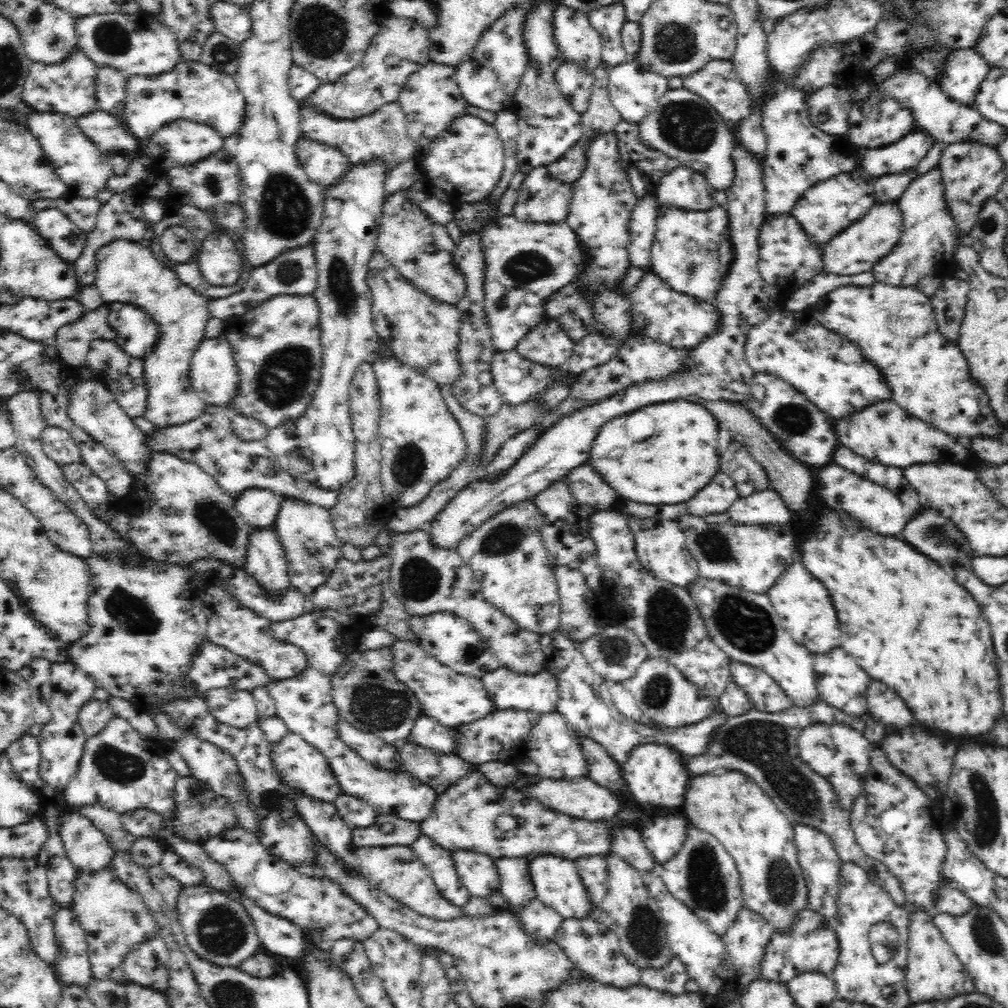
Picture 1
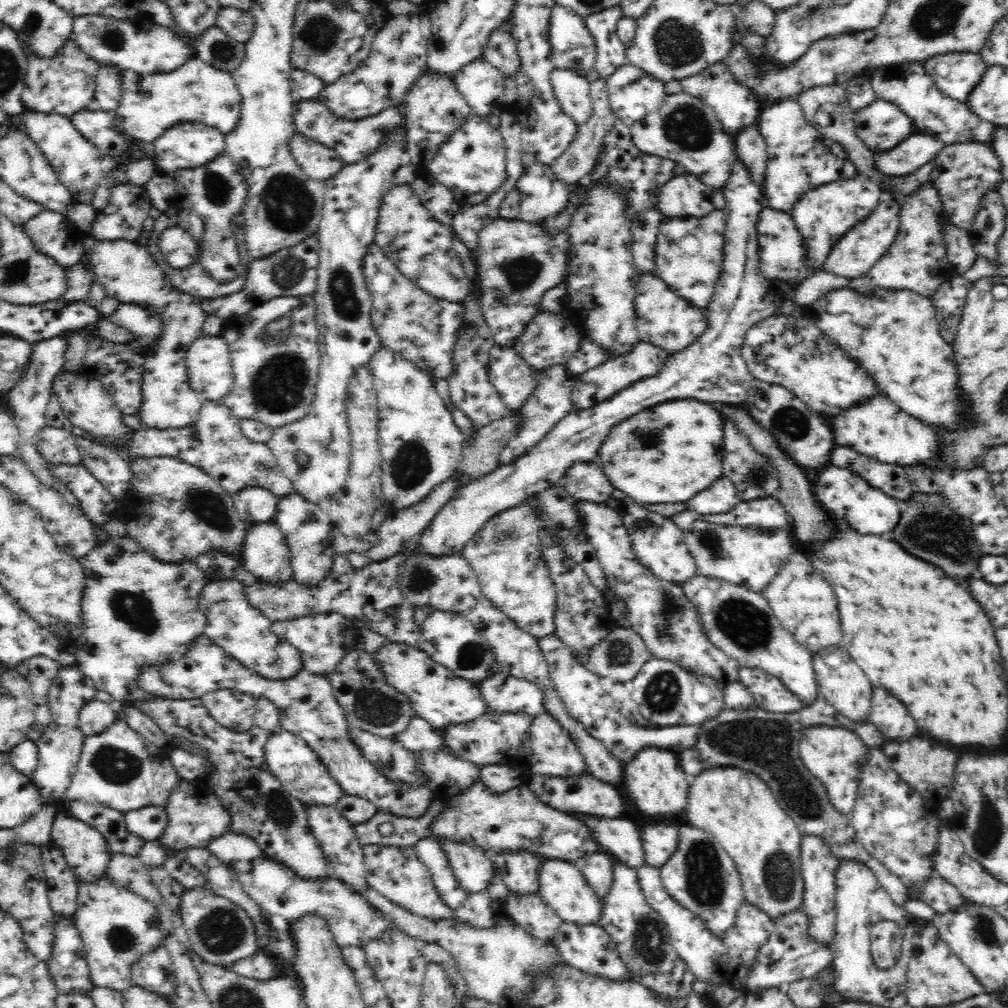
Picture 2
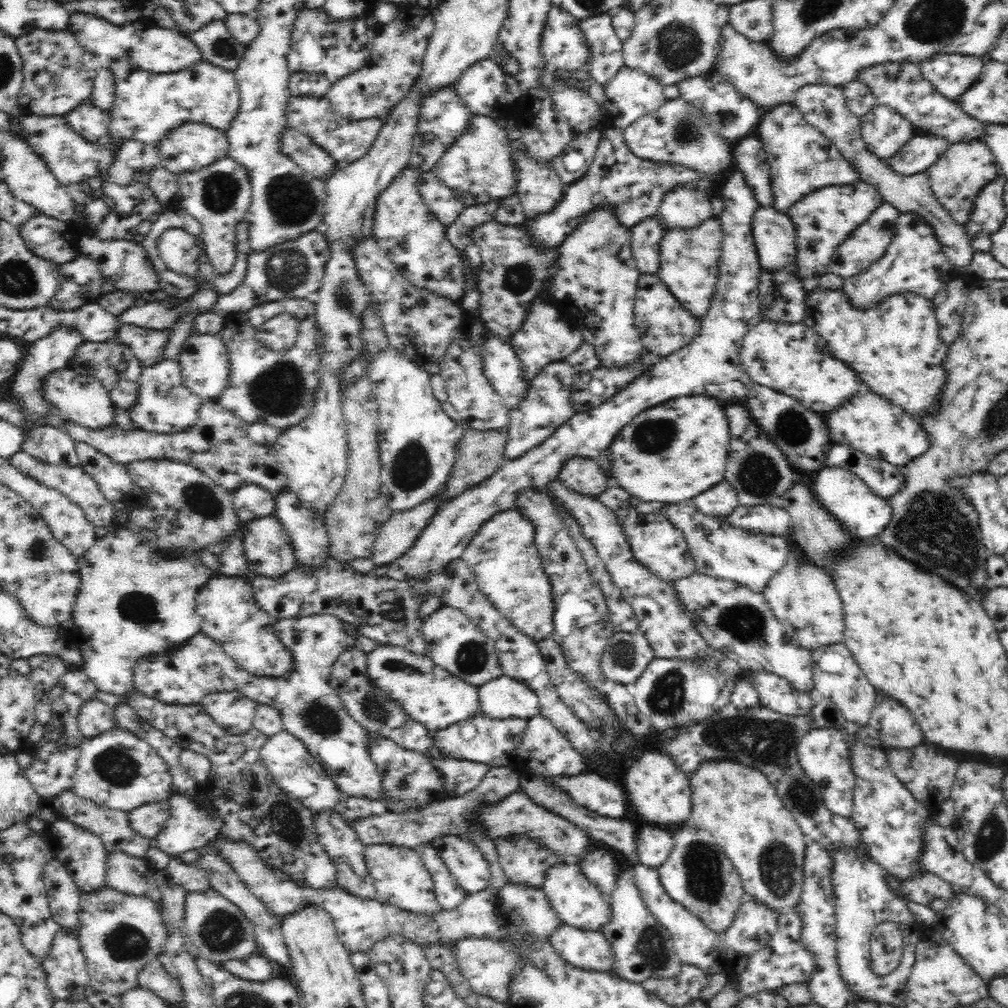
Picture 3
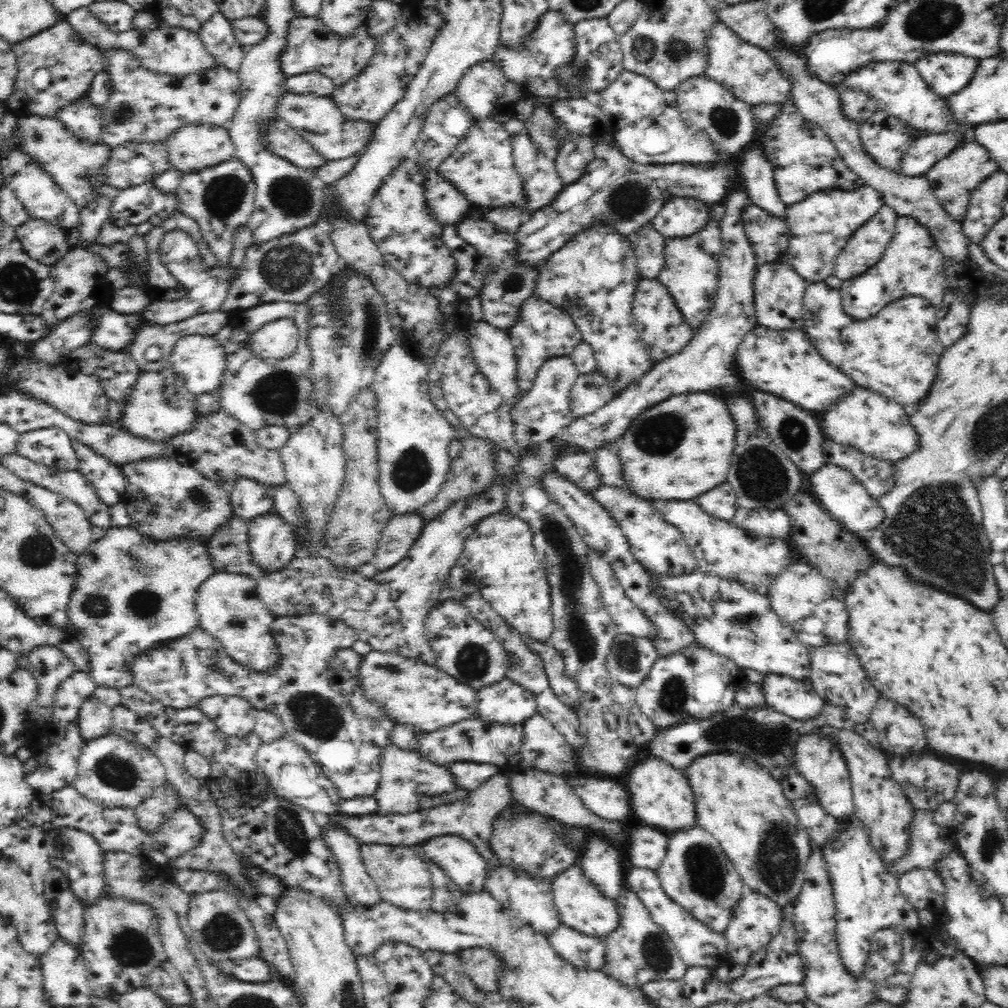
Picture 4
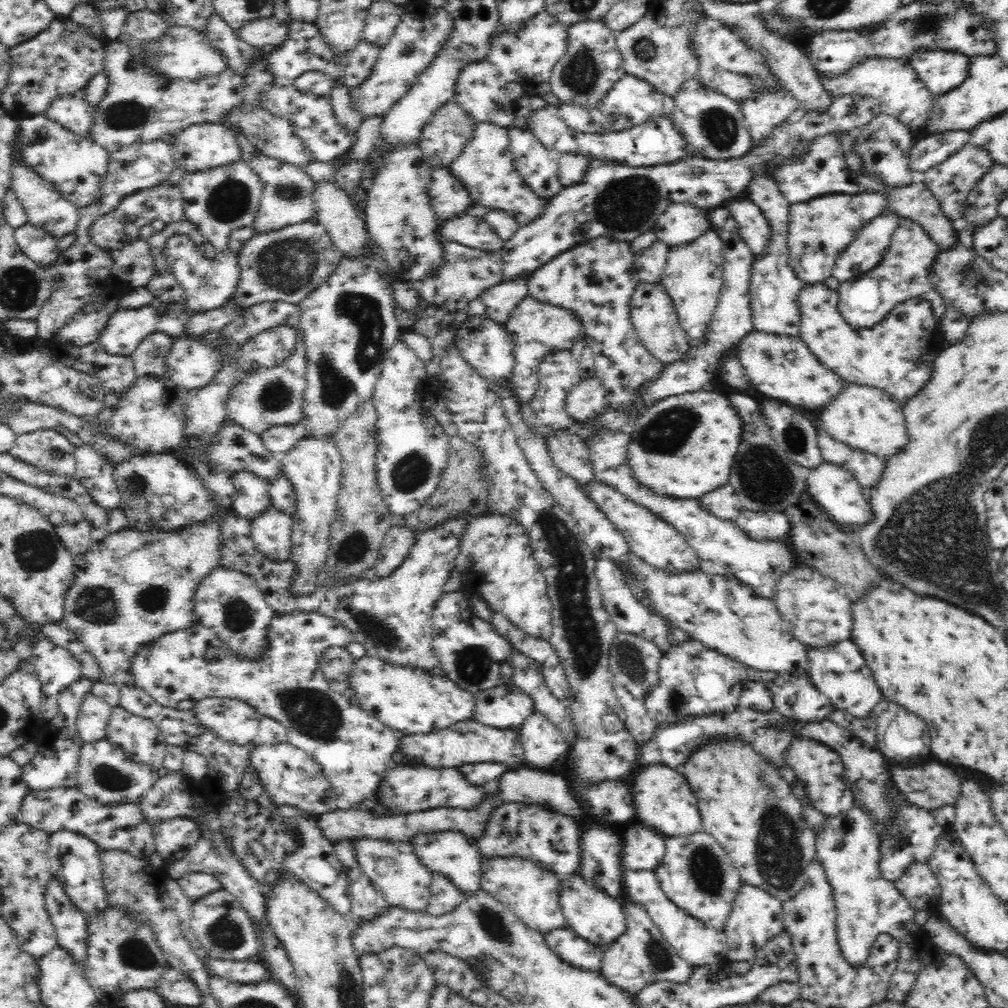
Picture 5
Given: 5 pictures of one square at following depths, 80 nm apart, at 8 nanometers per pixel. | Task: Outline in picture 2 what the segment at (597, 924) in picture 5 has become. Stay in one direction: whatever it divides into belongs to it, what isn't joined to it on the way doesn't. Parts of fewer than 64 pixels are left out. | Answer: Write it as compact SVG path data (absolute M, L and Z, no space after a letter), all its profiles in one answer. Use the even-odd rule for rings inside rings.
M550 859L539 866L539 895L563 920L577 925L597 924L603 913L603 897L586 882L584 875L573 861Z

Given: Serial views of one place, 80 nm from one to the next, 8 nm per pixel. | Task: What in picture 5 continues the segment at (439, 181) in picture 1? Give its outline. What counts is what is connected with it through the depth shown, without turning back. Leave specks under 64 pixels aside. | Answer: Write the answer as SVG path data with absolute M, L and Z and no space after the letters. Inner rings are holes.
M481 122L475 126L473 133L462 154L448 166L470 191L472 200L490 211L506 212L517 220L518 227L542 218L549 200L540 198L516 170L509 151L508 128Z

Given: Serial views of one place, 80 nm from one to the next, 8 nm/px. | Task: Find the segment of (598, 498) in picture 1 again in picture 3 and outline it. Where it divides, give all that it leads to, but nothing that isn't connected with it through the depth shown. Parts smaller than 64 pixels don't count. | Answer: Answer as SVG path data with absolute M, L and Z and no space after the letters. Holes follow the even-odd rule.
M568 458L559 469L558 479L563 485L584 496L596 497L611 485L600 466L590 458Z

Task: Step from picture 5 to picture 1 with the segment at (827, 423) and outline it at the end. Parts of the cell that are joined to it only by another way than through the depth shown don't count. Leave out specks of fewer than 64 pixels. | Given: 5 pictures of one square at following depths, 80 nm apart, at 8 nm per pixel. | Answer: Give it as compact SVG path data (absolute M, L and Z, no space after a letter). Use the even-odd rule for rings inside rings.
M893 400L874 402L868 408L849 416L850 418L844 417L836 422L836 436L842 442L842 446L850 448L852 452L864 458L902 469L920 463L958 465L967 462L968 448L964 440L952 437L919 418L912 418L911 414L906 414Z

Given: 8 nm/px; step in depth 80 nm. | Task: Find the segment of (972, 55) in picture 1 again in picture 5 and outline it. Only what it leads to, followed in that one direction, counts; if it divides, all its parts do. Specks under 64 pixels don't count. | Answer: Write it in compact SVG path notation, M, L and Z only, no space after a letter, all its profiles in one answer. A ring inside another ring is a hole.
M914 50L907 61L927 90L944 94L965 82L968 75L968 57L952 50Z

